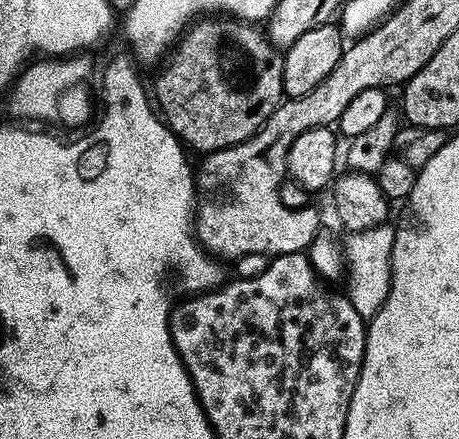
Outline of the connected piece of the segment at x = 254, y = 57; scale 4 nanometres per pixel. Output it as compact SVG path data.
M233 17L199 18L183 30L172 48L169 59L170 64L167 67L157 68L159 71L154 79L152 99L171 133L191 152L219 151L243 143L245 139L251 139L262 128L264 121L268 121L278 104L283 102L283 56L279 48L269 42L267 36L255 24Z

